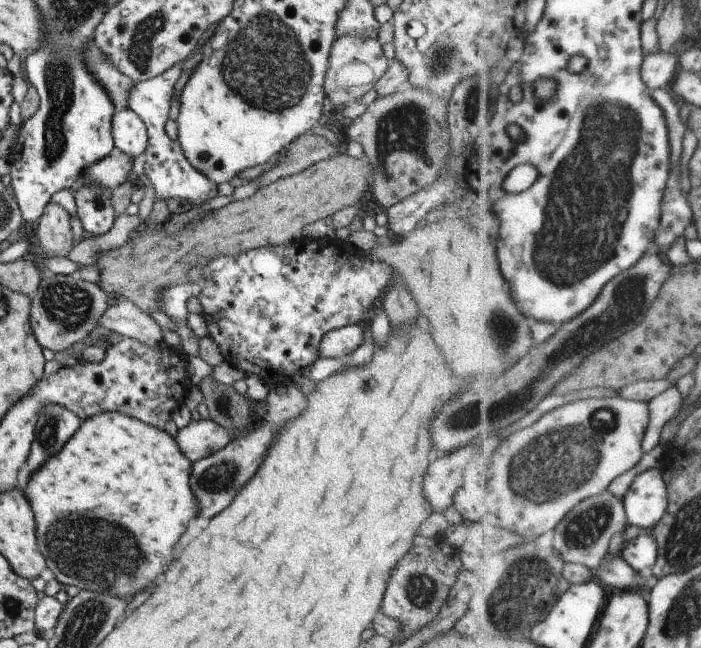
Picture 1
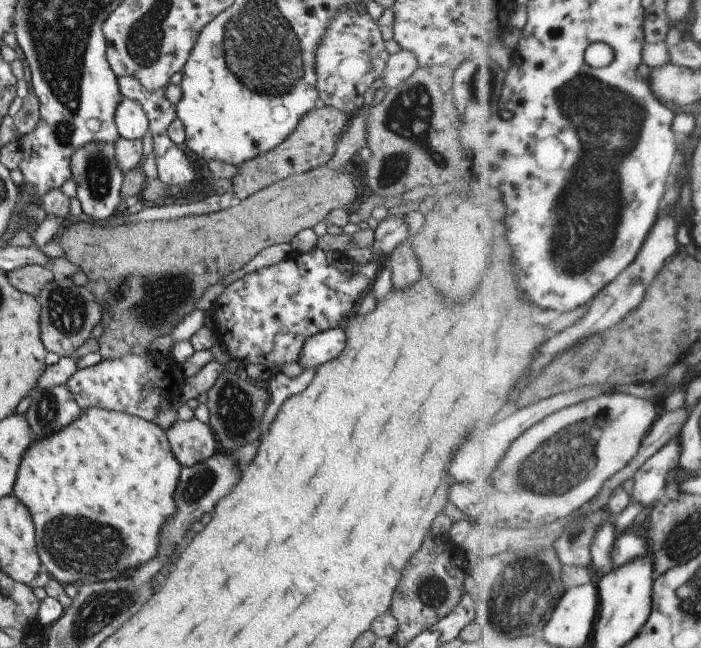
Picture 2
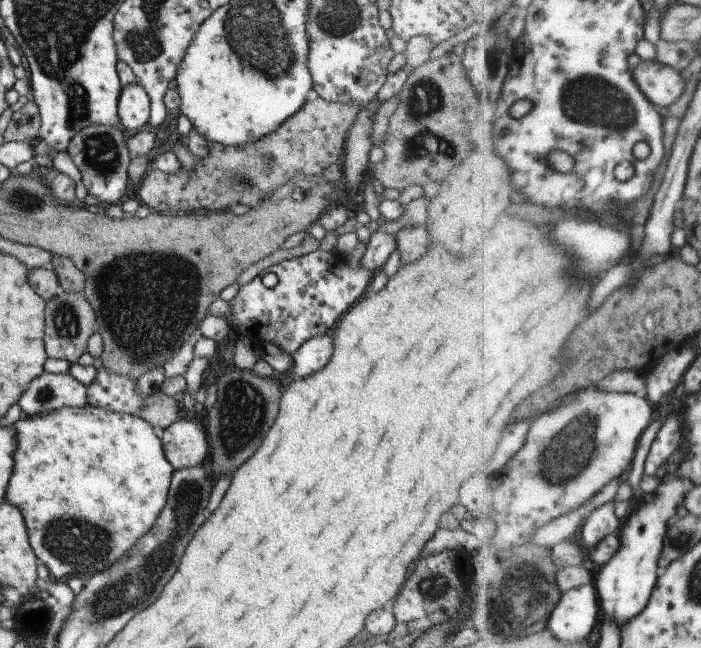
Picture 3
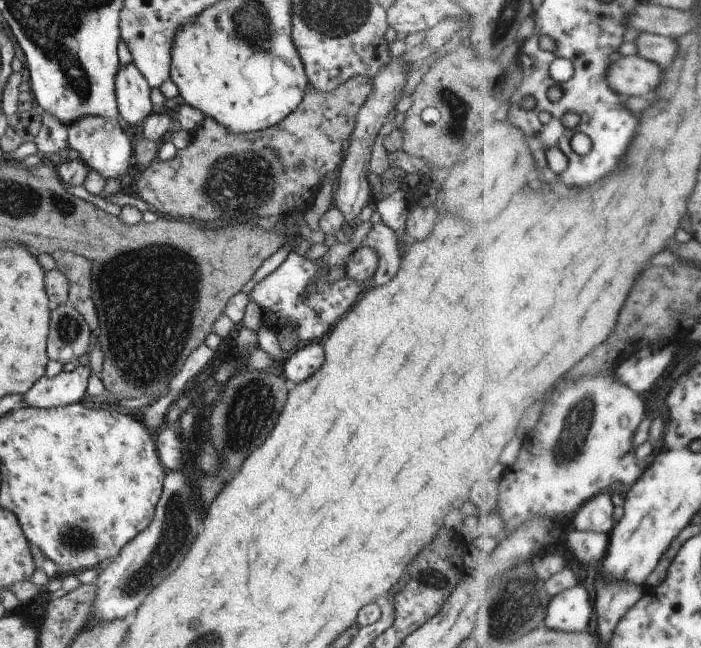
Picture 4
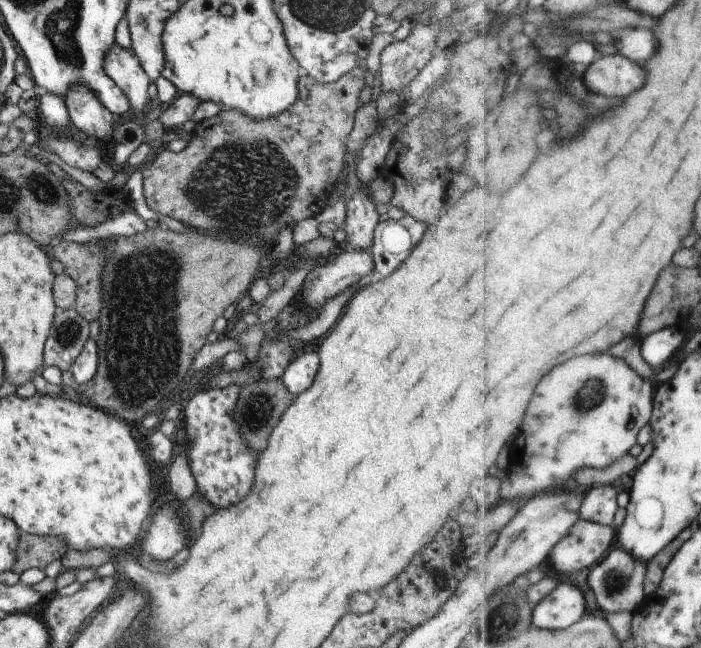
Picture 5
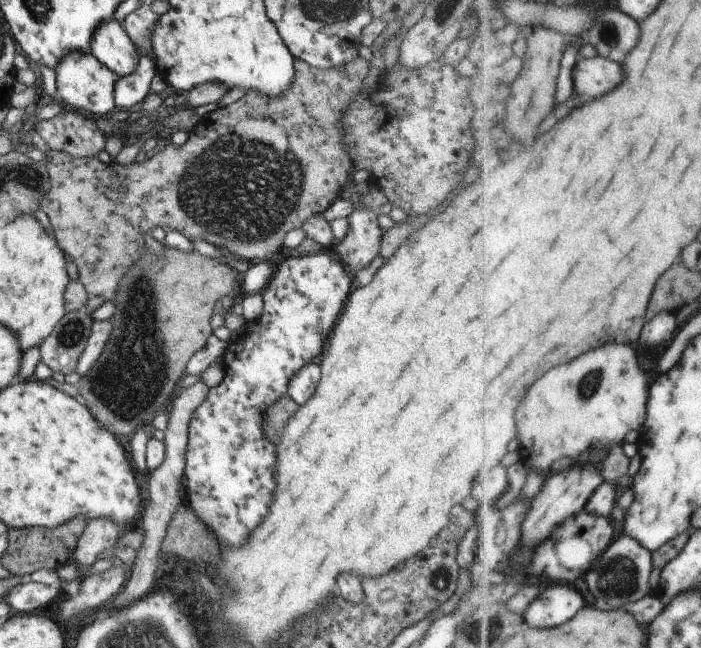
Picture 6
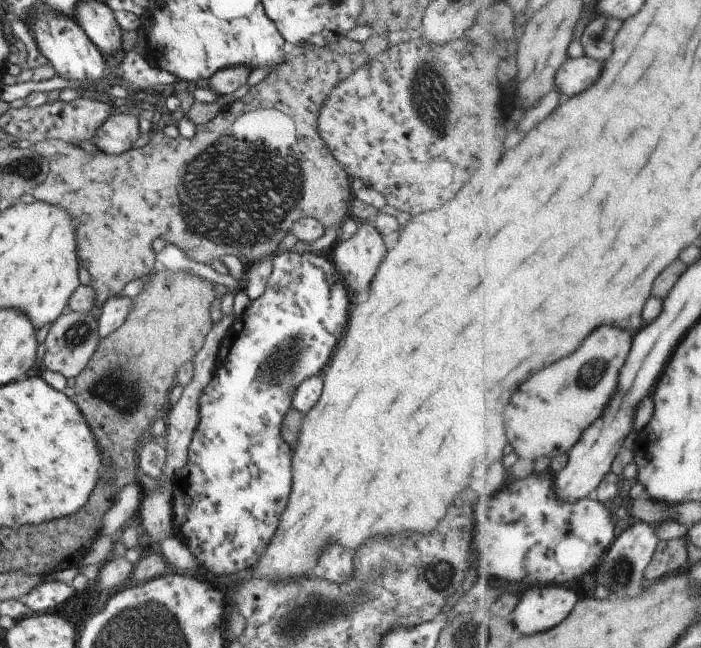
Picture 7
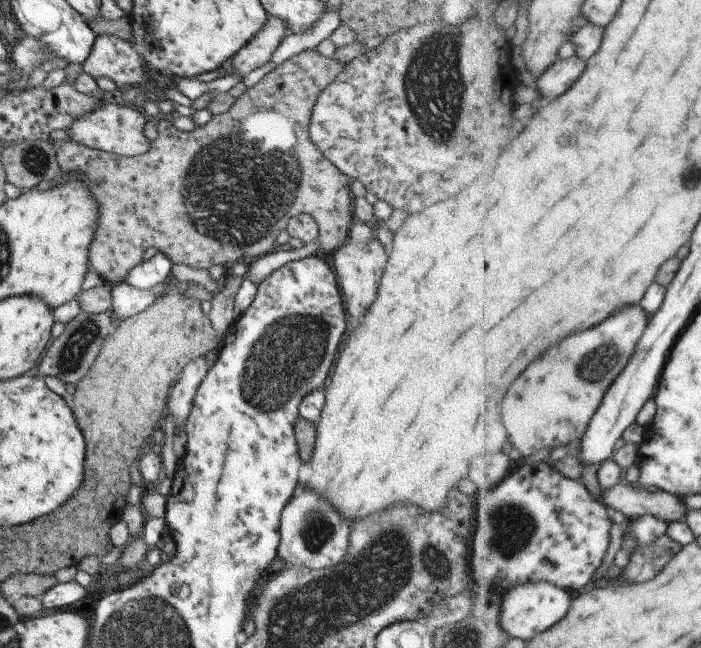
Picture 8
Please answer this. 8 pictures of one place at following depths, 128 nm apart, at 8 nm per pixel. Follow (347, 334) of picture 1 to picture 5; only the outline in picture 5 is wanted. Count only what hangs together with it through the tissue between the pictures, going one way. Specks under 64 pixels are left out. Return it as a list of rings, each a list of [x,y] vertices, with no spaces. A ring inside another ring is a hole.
[[[311,348],[302,349],[293,357],[280,378],[290,394],[304,392],[318,372],[318,354]]]

